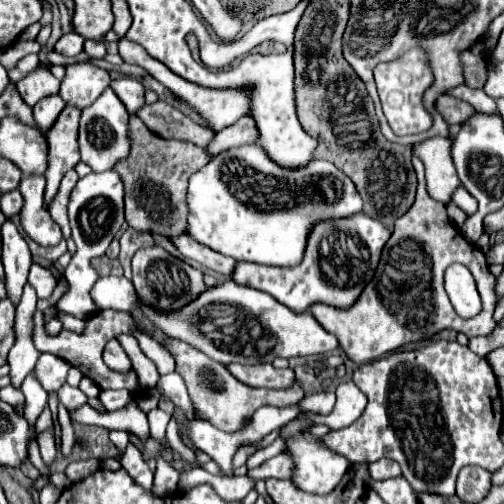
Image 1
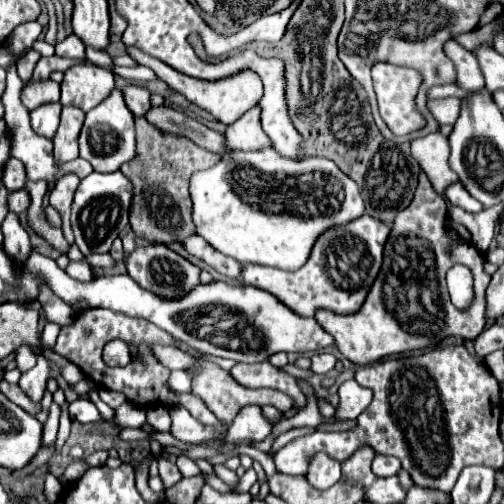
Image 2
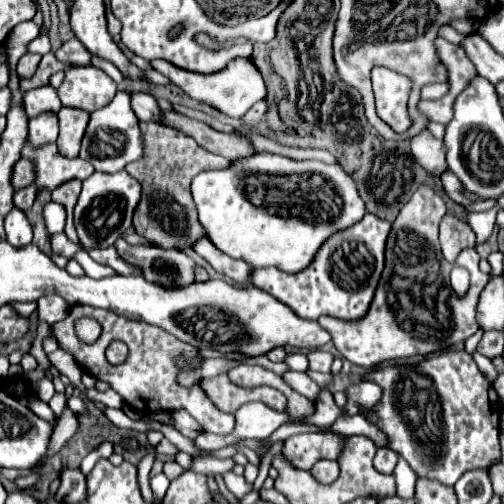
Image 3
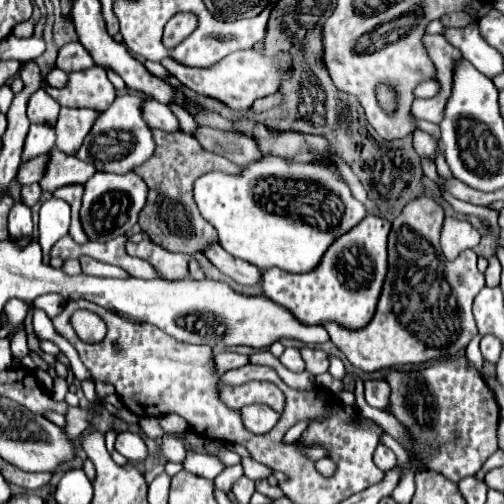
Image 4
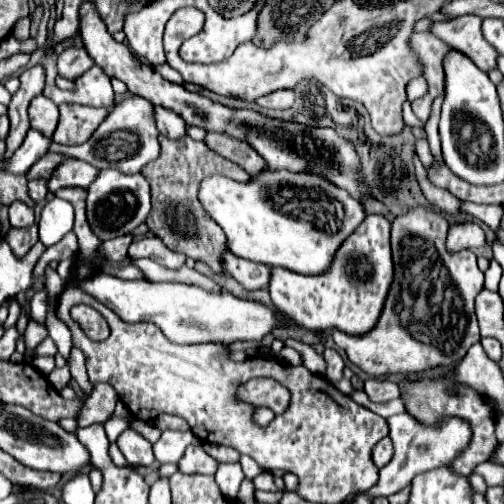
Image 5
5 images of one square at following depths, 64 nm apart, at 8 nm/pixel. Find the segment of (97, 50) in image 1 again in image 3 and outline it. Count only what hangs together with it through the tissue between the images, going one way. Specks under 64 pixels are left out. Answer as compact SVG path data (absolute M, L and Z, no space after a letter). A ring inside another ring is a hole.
M92 56L92 64L96 64L96 66L100 66L114 82L122 82L122 72L110 62L110 60L104 60L104 58L98 58L98 56Z

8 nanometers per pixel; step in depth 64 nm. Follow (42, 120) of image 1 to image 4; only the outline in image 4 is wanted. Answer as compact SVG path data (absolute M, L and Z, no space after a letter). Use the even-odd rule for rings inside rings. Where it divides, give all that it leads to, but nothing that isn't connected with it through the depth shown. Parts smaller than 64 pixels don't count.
M30 124L30 132L26 136L24 152L22 152L22 162L30 160L32 156L46 154L56 142L56 132L54 126L48 124Z

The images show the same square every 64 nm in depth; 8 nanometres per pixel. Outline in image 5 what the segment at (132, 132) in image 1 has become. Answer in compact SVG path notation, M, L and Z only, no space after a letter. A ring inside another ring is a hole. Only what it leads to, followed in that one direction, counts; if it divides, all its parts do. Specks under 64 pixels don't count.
M160 136L158 160L146 164L140 170L140 174L150 182L152 188L152 210L146 220L148 230L156 238L160 238L170 250L200 260L208 264L214 272L224 272L220 264L220 256L222 252L228 250L226 236L222 228L204 214L204 208L198 202L198 184L212 174L222 174L232 180L248 182L250 174L244 172L238 164L208 150L204 142L192 140L190 136L184 136L184 140L168 140L168 136Z

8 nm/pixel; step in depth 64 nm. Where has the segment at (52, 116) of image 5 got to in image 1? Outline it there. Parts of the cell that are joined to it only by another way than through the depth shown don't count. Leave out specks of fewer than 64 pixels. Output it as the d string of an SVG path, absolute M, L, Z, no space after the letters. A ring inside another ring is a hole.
M38 66L28 76L24 76L16 86L18 86L18 92L24 98L24 102L28 106L34 106L44 96L56 94L58 86L60 86L60 80L50 72L50 68Z

